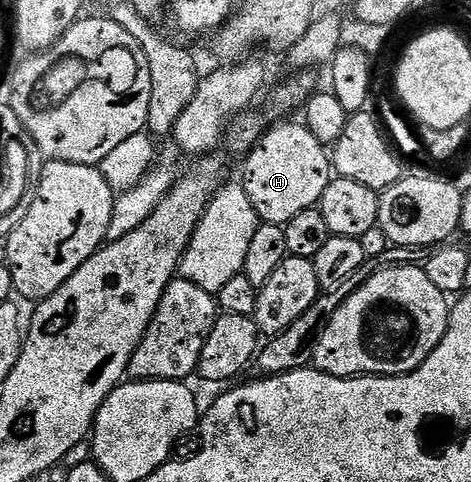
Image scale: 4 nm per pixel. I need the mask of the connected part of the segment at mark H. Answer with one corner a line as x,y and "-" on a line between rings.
302,121
283,122
272,130
270,127
255,147
247,151
245,161
247,163
243,166
243,178
241,177
243,191
249,196
260,219
273,226
284,227
289,220
293,220
293,216
297,216
297,212
318,207
325,188
333,177
333,163
328,147
319,142
317,136
313,136
313,132
309,132
309,128

